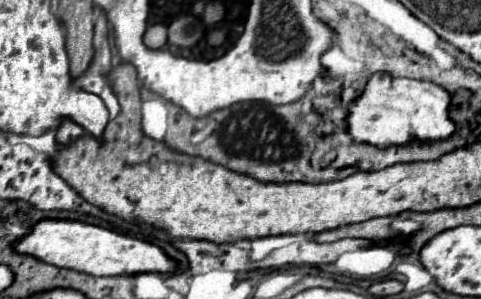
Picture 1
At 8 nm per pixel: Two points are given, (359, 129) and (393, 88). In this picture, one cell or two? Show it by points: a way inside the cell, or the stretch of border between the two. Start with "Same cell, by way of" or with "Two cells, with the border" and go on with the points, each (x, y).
Same cell, by way of (370, 103)

